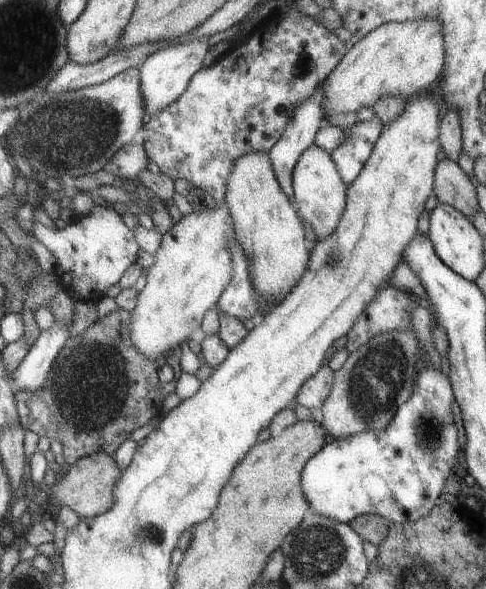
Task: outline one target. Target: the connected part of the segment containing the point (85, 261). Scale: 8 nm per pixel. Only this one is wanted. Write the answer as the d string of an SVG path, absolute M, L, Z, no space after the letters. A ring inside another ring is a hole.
M95 207L89 217L81 217L77 223L69 223L65 229L47 229L41 223L35 223L33 235L43 243L51 255L57 259L55 275L61 283L61 289L71 297L79 299L99 299L105 297L105 291L119 283L125 271L139 261L141 245L121 217L121 209L113 207Z

